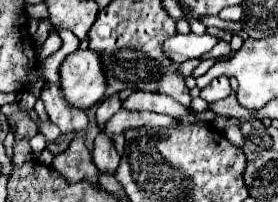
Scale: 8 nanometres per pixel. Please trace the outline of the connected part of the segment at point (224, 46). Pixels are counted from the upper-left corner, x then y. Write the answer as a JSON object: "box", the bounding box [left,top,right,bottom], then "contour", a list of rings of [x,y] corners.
{"box":[200,41,231,59],"contour":[[[221,41],[217,43],[212,50],[208,51],[208,53],[204,53],[200,59],[211,59],[217,58],[220,56],[228,55],[231,52],[230,44],[226,41]]]}

